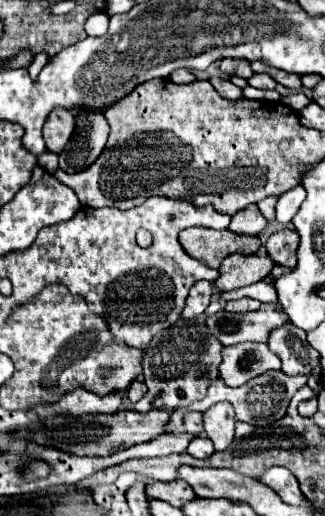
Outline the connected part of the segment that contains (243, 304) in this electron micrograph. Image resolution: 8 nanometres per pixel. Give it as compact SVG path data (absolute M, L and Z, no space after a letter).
M236 299L234 301L228 301L225 310L228 312L248 312L255 311L261 306L260 301L256 299Z

